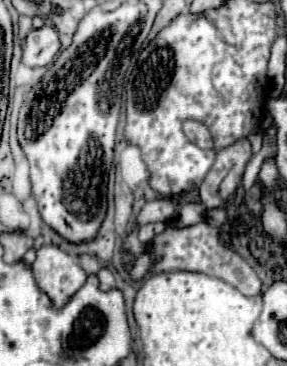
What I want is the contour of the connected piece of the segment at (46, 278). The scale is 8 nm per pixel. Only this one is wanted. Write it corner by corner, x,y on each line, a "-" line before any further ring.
43,245
37,249
33,275
39,289
49,295
53,309
61,309
87,279
81,265
77,265
77,259
55,245

